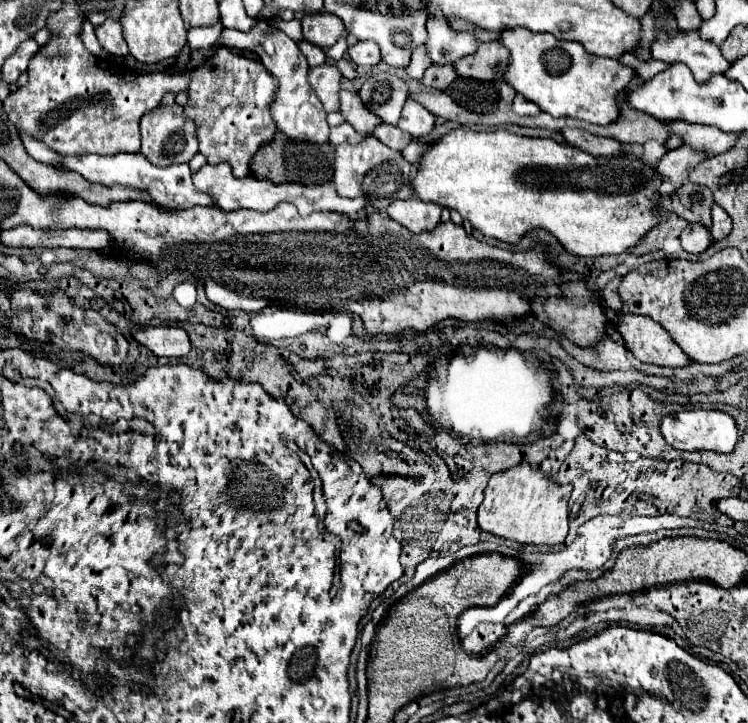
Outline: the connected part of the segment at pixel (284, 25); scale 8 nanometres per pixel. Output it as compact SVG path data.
M278 18L275 19L274 21L265 21L265 22L268 23L268 25L270 25L271 27L283 31L296 43L299 43L302 41L302 39L304 39L301 30L301 21L299 19L294 18L290 21L285 21Z

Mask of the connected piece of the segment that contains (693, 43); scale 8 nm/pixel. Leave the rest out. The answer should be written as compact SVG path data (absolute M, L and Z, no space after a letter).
M660 31L658 39L652 43L652 53L654 53L654 59L662 59L666 63L684 63L684 65L688 65L698 83L708 83L712 75L724 73L730 67L730 63L720 55L720 47L716 47L714 43L704 43L704 39L700 39L696 35L696 31L688 31L688 33L678 31L672 37L666 31Z

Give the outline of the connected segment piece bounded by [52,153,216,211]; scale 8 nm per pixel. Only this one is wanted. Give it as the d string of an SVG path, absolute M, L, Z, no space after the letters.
M118 153L112 157L100 157L100 155L84 155L84 157L60 157L60 163L52 165L60 171L74 171L82 175L90 183L104 183L104 185L128 185L142 191L148 191L156 205L166 209L192 209L196 205L200 207L216 207L214 199L208 193L202 193L194 187L192 175L186 163L182 165L170 165L170 167L154 167L144 155L140 153Z

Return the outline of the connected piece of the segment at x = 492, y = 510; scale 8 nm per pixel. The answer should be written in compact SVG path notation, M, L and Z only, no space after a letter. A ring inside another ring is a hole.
M522 461L520 465L494 473L484 489L484 501L478 507L478 525L482 531L504 539L534 545L564 543L568 533L568 499L572 485L558 485L540 467Z

